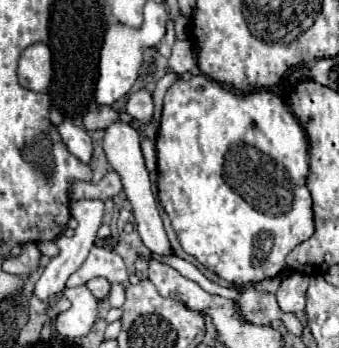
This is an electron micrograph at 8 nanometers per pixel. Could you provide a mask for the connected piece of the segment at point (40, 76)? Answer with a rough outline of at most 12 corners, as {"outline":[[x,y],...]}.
{"outline":[[35,43],[21,53],[19,83],[47,91],[51,51]]}

